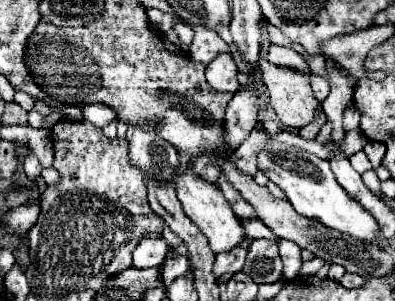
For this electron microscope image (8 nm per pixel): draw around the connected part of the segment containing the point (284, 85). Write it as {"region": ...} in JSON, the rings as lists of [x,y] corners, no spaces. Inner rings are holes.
{"region":[[[260,18],[258,22],[260,26],[260,70],[262,70],[262,78],[264,78],[264,84],[268,88],[268,98],[270,98],[270,104],[274,106],[274,112],[278,114],[280,122],[284,122],[284,126],[292,126],[292,128],[302,128],[306,124],[312,122],[314,118],[314,112],[318,108],[318,102],[310,90],[310,82],[308,78],[302,74],[302,72],[296,72],[292,68],[282,68],[282,66],[276,66],[272,62],[268,62],[268,48],[272,46],[270,42],[270,36],[268,36],[268,22],[264,18]]]}

